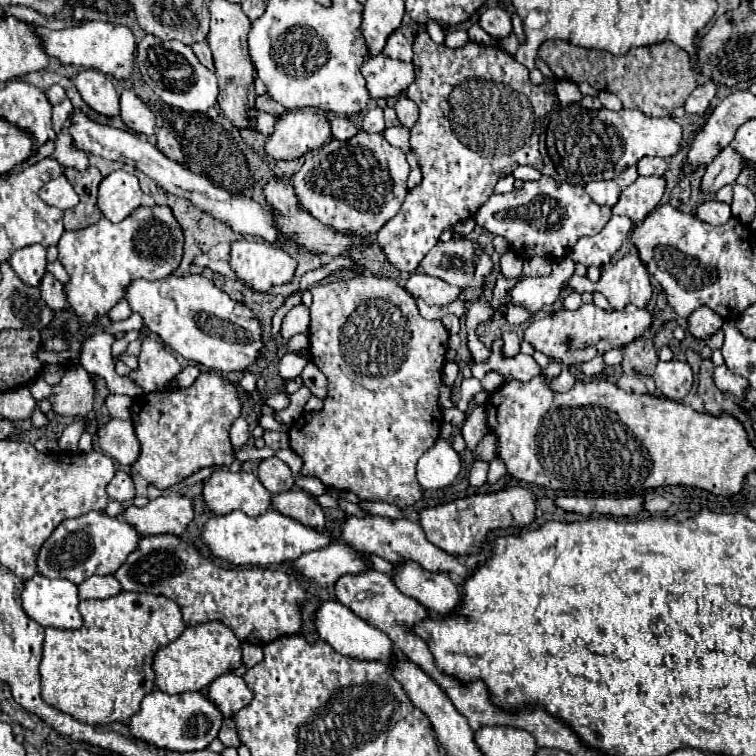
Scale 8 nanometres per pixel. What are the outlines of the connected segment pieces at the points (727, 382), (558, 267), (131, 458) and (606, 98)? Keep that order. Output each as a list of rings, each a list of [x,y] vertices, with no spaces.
[[[716,366],[714,368],[714,384],[716,384],[718,390],[728,392],[728,394],[732,394],[736,398],[744,398],[746,388],[750,386],[748,380],[744,380],[742,376],[732,374],[726,366]]]
[[[562,258],[554,262],[552,274],[544,278],[520,278],[516,286],[508,292],[510,304],[522,306],[530,312],[538,312],[544,304],[554,304],[566,284],[566,280],[574,274],[574,266],[570,258]]]
[[[110,418],[108,424],[98,430],[98,436],[100,436],[102,450],[116,462],[130,466],[138,460],[140,444],[130,420]]]
[[[602,90],[600,94],[598,94],[598,100],[602,102],[602,106],[604,108],[608,108],[608,110],[622,110],[622,102],[620,102],[620,98],[616,96],[616,94],[612,94],[612,92],[606,92],[606,90]]]

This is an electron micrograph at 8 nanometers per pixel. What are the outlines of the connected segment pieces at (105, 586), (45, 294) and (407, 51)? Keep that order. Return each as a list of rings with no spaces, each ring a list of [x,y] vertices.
[[[90,576],[88,580],[78,584],[78,592],[80,592],[80,600],[104,600],[110,596],[116,596],[122,592],[118,580],[114,576]]]
[[[46,272],[42,276],[40,292],[42,292],[42,300],[46,302],[48,308],[52,308],[52,310],[68,310],[68,302],[66,302],[66,296],[64,296],[64,286],[50,272]]]
[[[394,30],[388,40],[386,46],[382,50],[386,56],[396,58],[396,60],[404,60],[404,62],[412,62],[412,44],[404,38],[404,34],[400,30]]]

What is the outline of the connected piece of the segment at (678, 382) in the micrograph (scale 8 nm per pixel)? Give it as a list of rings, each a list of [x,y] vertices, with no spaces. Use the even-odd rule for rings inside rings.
[[[660,360],[654,370],[654,380],[656,380],[656,386],[666,394],[666,398],[682,400],[684,396],[688,396],[694,376],[688,362],[682,362],[682,360],[662,362]]]

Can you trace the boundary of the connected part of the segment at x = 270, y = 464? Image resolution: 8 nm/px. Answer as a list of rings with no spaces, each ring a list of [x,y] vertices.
[[[276,456],[260,462],[258,478],[270,494],[280,494],[280,492],[286,492],[294,486],[294,478],[292,478],[288,464]]]

